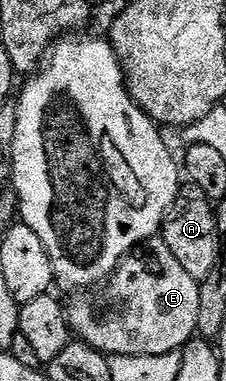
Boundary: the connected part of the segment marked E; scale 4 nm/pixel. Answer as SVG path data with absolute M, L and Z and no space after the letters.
M160 238L144 240L137 245L116 268L113 275L104 281L102 296L92 296L92 291L85 290L73 301L68 301L67 315L69 327L77 332L84 343L98 348L109 356L131 354L137 356L154 356L181 350L195 336L199 322L200 283L183 266L179 266L179 258L171 254L171 246Z

